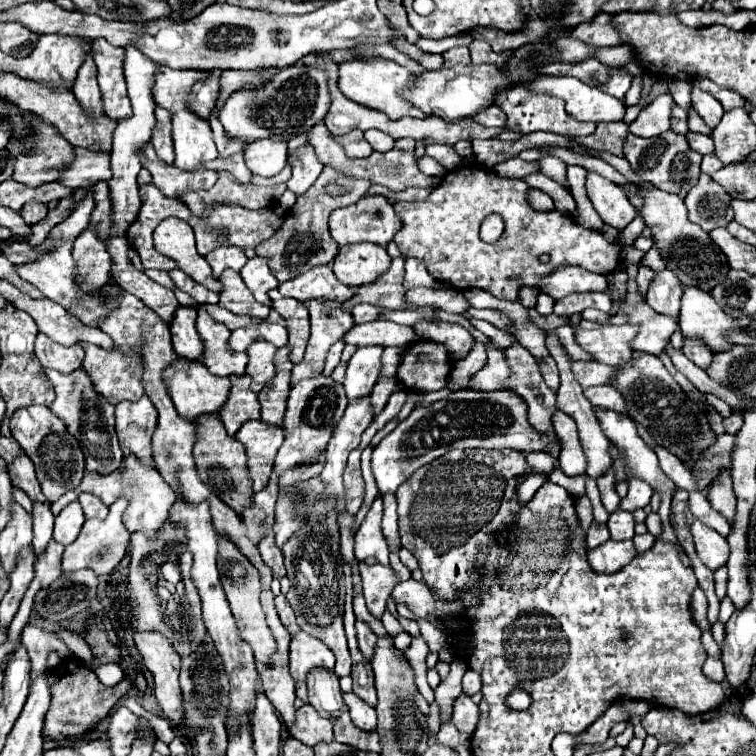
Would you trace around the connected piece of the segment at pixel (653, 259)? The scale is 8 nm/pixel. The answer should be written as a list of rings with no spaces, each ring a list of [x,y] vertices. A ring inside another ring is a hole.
[[[653,247],[653,249],[649,249],[649,253],[645,253],[645,257],[641,259],[641,263],[639,265],[645,265],[645,267],[649,267],[649,269],[653,269],[653,271],[663,271],[665,269],[665,261],[663,261],[663,257],[659,255],[659,251]]]

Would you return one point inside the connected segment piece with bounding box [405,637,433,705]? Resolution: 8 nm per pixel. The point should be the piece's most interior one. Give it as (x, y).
(416, 654)

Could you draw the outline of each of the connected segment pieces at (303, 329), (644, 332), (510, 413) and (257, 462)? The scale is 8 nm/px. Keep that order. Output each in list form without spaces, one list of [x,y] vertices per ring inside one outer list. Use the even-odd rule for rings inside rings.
[[[271,289],[269,297],[273,301],[273,309],[287,321],[289,343],[291,343],[289,359],[293,363],[299,363],[303,359],[307,339],[309,339],[309,311],[303,303],[279,295],[277,289]]]
[[[623,303],[621,311],[627,315],[627,323],[635,323],[639,327],[639,335],[635,335],[635,339],[631,341],[631,347],[635,351],[659,355],[677,327],[675,319],[655,313],[647,303]]]
[[[461,389],[447,399],[435,401],[429,407],[417,407],[403,419],[375,449],[373,475],[379,493],[395,493],[421,465],[445,455],[451,449],[513,449],[513,451],[551,451],[555,459],[561,453],[557,435],[539,435],[527,421],[527,403],[513,391],[471,391]]]
[[[247,421],[235,435],[245,445],[247,469],[253,481],[253,491],[261,491],[271,475],[273,459],[283,443],[283,429],[271,427],[263,421]]]

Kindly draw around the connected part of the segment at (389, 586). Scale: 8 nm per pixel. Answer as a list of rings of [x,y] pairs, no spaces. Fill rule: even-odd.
[[[359,563],[359,571],[363,577],[363,595],[365,595],[367,609],[371,611],[371,615],[381,619],[387,597],[391,595],[393,587],[399,583],[399,579],[391,567],[385,567],[379,563],[375,563],[375,565]]]

